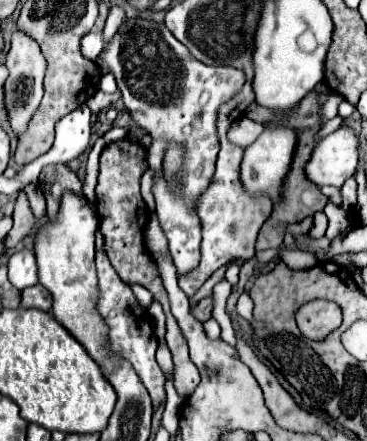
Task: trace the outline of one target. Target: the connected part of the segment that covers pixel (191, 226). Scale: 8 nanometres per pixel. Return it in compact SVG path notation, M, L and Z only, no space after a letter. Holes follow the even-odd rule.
M142 17L126 19L122 23L122 27L116 31L116 35L112 37L112 41L108 43L108 47L102 51L100 59L102 59L104 67L108 67L108 71L116 77L118 89L122 93L122 101L124 101L126 109L130 111L134 123L140 125L142 129L146 129L148 135L152 137L152 145L148 149L148 161L150 161L150 167L156 169L156 189L154 189L156 213L158 213L160 225L168 237L170 253L172 253L172 259L174 259L178 273L192 271L200 263L200 219L196 217L192 207L196 203L196 197L200 197L200 191L204 191L208 187L208 181L212 179L212 169L214 169L216 155L220 149L218 129L216 129L218 107L224 105L236 93L240 93L240 89L246 83L246 75L240 69L210 67L210 65L200 63L168 31L168 27L164 23L142 19ZM170 141L182 143L186 149L184 171L180 173L180 189L176 193L172 193L172 189L168 189L168 183L162 177L162 159L164 159L164 151L166 151Z

